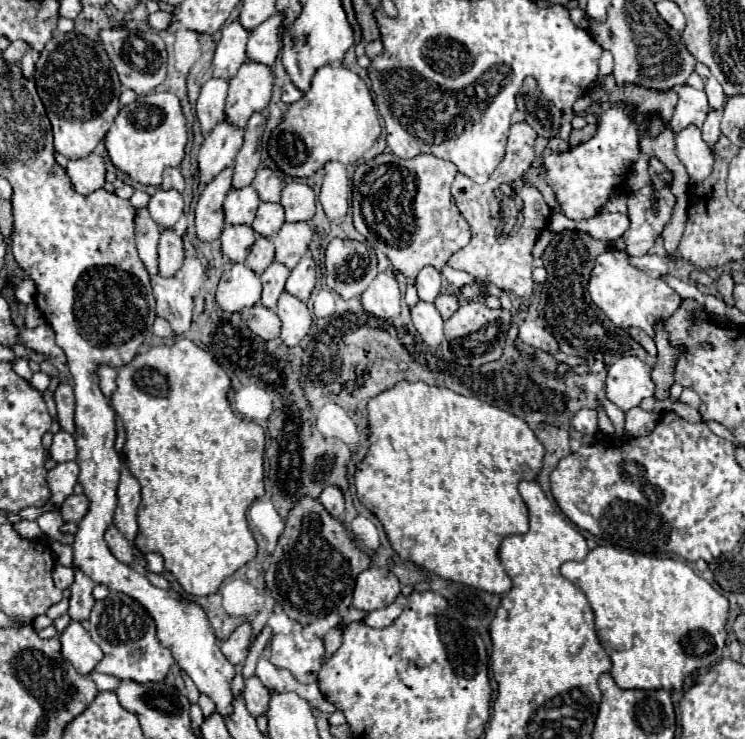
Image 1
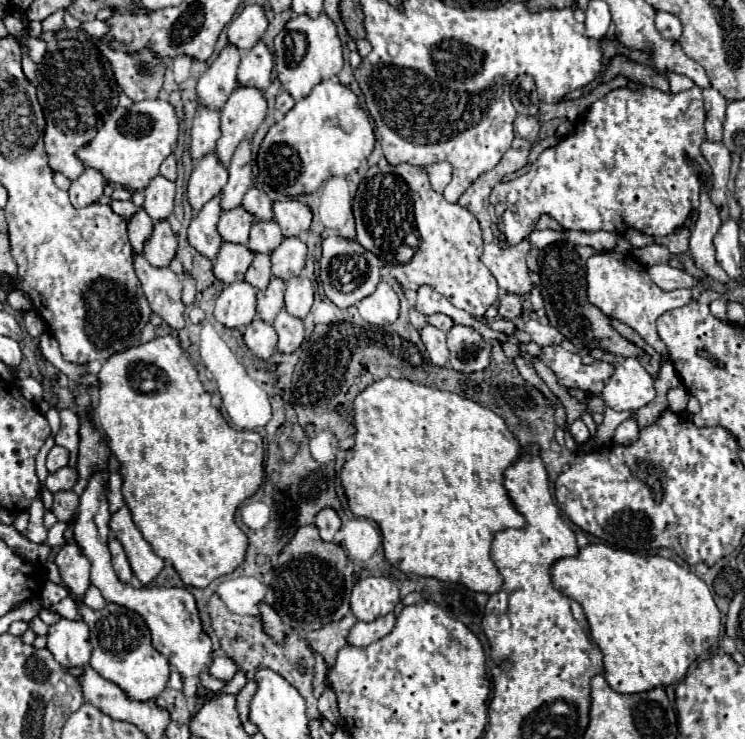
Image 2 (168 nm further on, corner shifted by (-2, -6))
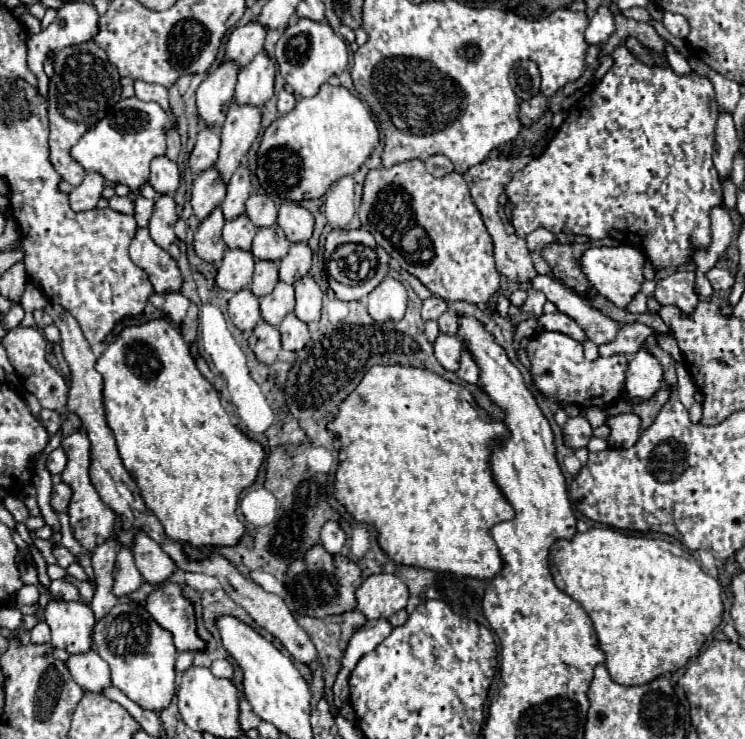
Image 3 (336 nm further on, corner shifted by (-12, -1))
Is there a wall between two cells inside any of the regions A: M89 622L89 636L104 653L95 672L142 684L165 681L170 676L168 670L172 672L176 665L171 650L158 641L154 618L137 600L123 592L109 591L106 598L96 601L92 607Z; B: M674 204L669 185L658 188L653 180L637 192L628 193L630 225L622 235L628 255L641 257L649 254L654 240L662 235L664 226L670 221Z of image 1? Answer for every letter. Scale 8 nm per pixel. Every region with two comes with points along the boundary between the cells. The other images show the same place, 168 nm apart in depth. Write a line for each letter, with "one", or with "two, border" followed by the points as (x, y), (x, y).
A: one
B: one

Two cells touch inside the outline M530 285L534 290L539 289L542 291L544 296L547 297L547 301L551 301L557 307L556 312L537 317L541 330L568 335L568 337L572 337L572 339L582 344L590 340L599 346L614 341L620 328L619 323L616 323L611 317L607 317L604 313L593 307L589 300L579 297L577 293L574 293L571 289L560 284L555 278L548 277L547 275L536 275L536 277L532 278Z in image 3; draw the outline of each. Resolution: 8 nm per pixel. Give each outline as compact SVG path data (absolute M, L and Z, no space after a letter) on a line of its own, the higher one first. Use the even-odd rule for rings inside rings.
M536 275L530 285L534 290L542 291L547 301L554 303L559 313L576 321L584 329L588 339L596 345L614 341L620 328L619 323L593 307L589 300L579 297L577 293L547 275Z
M558 310L550 315L540 315L540 317L537 317L537 322L541 330L568 335L568 337L572 337L572 339L582 344L589 340L586 333L584 333L584 329L581 329L576 321L568 315L564 315L564 313L559 313Z

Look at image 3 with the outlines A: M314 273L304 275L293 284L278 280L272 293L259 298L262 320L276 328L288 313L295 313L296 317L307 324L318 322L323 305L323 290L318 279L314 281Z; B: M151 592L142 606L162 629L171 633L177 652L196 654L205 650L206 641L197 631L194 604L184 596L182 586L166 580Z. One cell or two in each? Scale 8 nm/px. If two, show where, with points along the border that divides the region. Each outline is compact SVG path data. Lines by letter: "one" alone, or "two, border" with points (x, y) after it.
A: two, border (293, 284), (294, 298), (293, 312)
B: one

